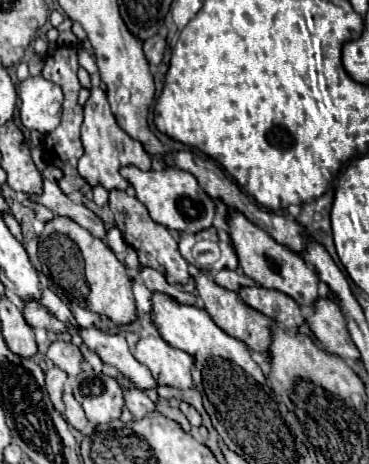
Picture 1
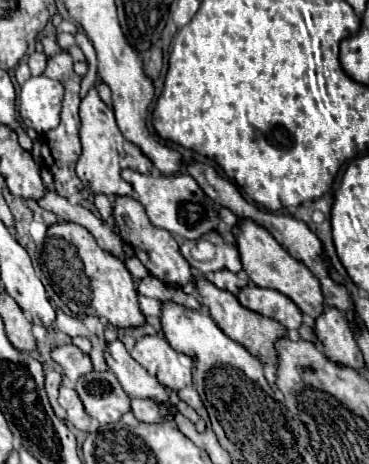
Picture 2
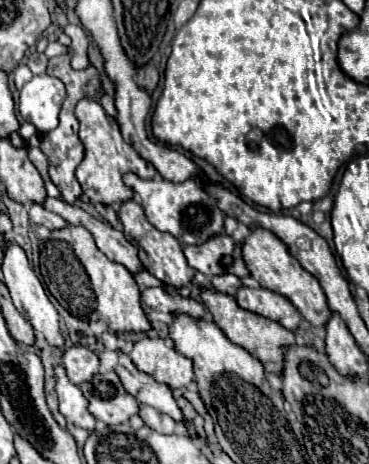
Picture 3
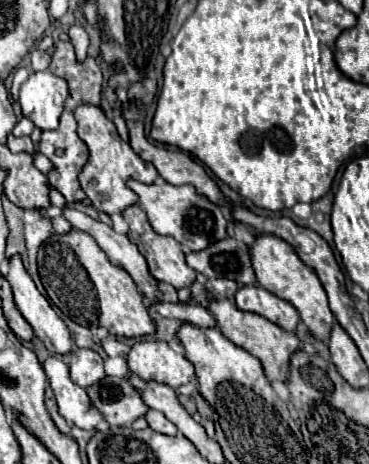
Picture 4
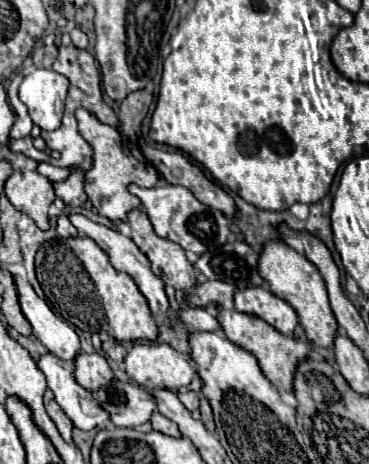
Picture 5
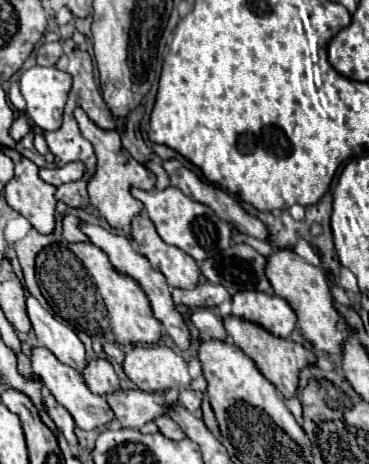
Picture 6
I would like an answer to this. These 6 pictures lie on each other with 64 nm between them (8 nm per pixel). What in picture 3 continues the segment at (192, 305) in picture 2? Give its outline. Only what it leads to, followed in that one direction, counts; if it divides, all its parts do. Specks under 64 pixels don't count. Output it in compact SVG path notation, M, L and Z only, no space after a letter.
M148 288L142 294L144 304L148 304L152 310L164 312L164 314L188 314L188 316L196 316L196 318L204 318L206 316L206 308L200 302L194 302L192 298L182 298L178 294L178 290L172 288Z

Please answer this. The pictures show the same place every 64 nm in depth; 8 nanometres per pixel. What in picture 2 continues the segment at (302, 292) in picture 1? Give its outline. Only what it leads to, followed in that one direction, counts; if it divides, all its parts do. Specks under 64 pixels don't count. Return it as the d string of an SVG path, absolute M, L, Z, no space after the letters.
M242 220L240 222L240 234L238 234L238 250L240 250L244 272L250 276L250 280L254 284L258 284L262 288L272 288L272 290L282 292L284 296L288 296L302 310L302 314L306 314L314 320L318 316L322 316L322 312L326 310L326 304L324 304L324 296L322 296L318 278L302 262L294 260L274 240L274 236L266 228L262 228L260 224L256 224L252 220Z

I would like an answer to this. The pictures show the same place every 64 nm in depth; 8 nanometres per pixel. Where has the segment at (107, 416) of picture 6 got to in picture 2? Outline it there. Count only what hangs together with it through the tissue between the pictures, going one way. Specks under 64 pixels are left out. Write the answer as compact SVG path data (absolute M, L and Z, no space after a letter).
M66 384L60 386L60 396L58 396L60 406L66 410L66 422L76 426L78 430L88 430L92 424L92 418L86 414L84 404L78 396L78 392Z

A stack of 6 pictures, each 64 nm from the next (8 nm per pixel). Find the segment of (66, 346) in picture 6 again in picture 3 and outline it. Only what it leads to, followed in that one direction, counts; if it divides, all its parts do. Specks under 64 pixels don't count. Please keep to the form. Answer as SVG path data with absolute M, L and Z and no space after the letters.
M4 240L4 264L2 264L2 272L4 272L4 284L8 286L10 290L10 296L12 296L12 302L16 306L16 310L32 324L32 328L42 334L46 338L46 342L54 348L62 348L66 338L62 334L62 328L60 328L60 316L56 312L56 308L52 306L52 302L46 298L46 292L40 284L40 280L36 278L28 258L26 258L26 252L16 246L16 244L10 244Z

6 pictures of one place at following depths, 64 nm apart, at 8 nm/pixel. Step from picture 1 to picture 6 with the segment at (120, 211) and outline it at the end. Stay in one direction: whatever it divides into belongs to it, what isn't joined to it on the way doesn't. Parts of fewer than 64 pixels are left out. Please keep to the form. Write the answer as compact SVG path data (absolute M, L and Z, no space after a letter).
M140 214L140 254L146 256L152 268L160 270L174 288L194 288L200 282L196 260L180 248L166 244L146 214Z

